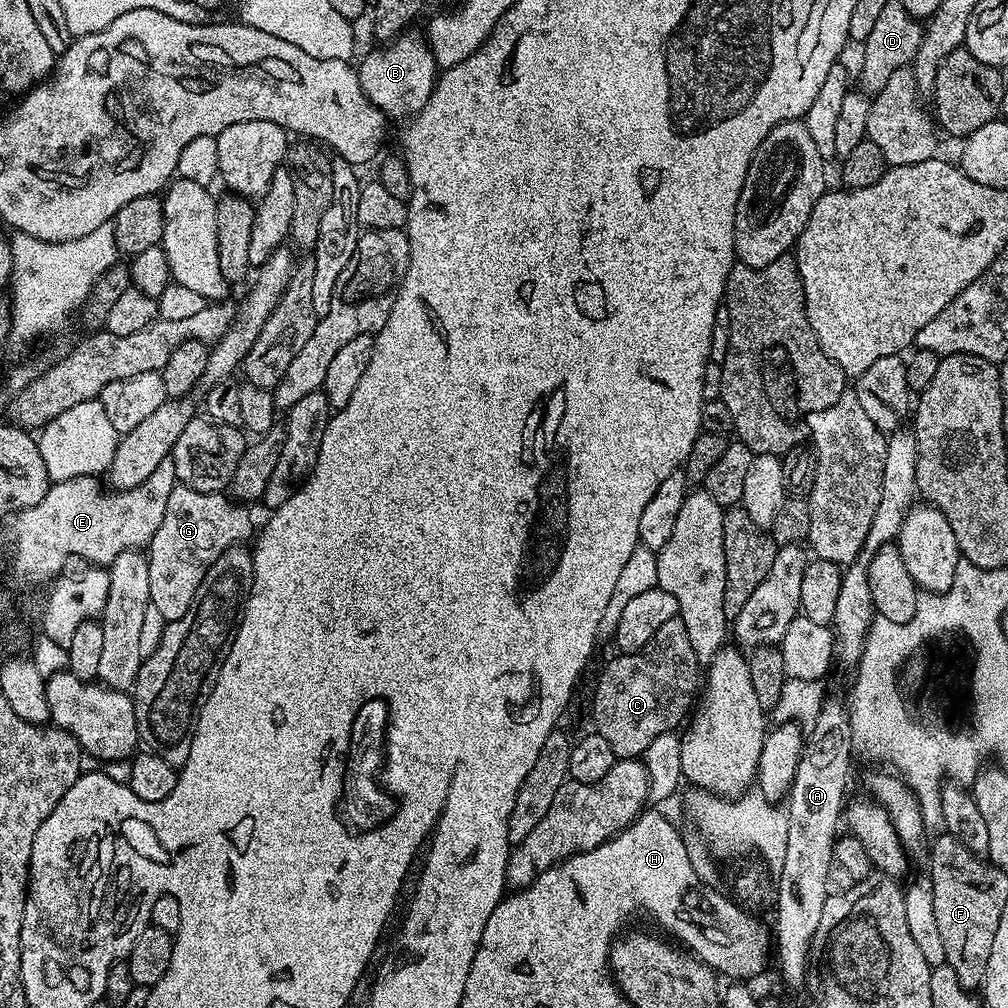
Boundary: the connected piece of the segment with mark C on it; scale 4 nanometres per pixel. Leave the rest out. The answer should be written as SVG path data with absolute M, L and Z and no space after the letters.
M678 618L666 622L646 646L636 652L616 654L601 670L592 692L595 731L610 742L610 750L614 750L617 758L643 757L654 738L676 732L689 719L701 680L702 665L694 654L694 646L690 646L686 626Z

